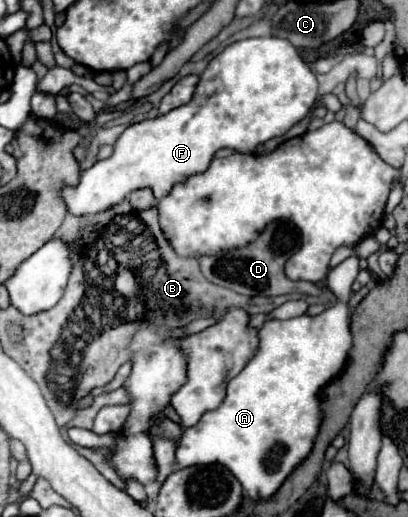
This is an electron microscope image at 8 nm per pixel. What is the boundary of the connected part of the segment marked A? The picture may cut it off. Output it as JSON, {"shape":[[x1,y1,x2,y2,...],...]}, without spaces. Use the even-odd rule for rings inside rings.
{"shape":[[357,257,345,259,341,265,327,273,327,285,337,297,337,303,327,311,309,317,301,315,295,319,279,321,271,319,259,331,259,351,245,365,245,369,227,383,227,397,219,409,207,411,195,427,189,427,181,445,177,447,177,463,181,467,191,467,197,463,219,463,227,467,241,483,243,493,251,499,267,499,273,495,289,473,309,455,315,435,321,425,321,407,319,407,319,389,331,381,343,369,347,361,347,351,351,349,351,331,349,331,349,297,351,285,359,273]]}

